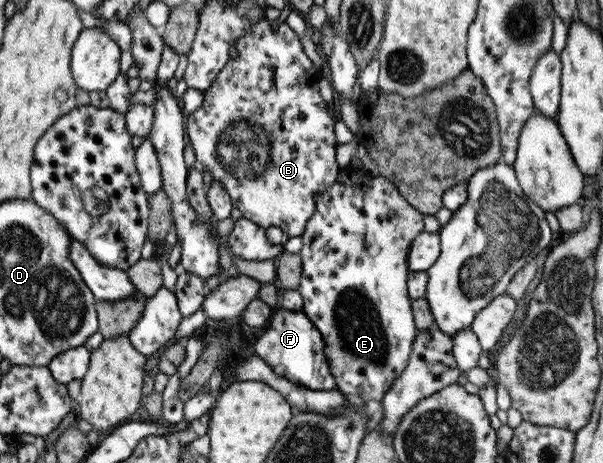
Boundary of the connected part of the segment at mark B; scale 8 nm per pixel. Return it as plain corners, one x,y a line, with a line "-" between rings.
263,18
256,21
240,36
233,44
233,55
226,67
222,69
214,80
210,89
203,92
204,103
198,110
190,113
186,117
185,130
190,138
192,150
196,154
196,166
200,170
210,171
213,180
220,181
225,184
228,194
234,207
238,208
243,214
244,219
251,220
256,227
270,228
270,226
278,226
289,237
301,236
304,232
306,223
315,211
316,196
322,194
331,184
338,178
338,173
342,170
336,162
336,150
338,143
334,136
334,118
330,117
328,105
322,99
319,92
319,81
322,79
318,68
313,64
312,60
305,54
302,38
296,35
285,23
280,24
276,30
272,28
272,21

